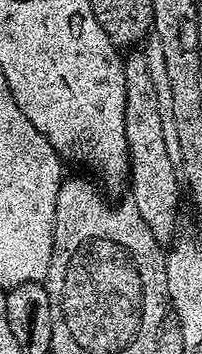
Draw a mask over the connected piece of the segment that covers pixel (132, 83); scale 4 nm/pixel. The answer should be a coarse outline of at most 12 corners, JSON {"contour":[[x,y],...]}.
{"contour":[[145,54],[125,56],[129,198],[152,237],[178,227],[180,171]]}

